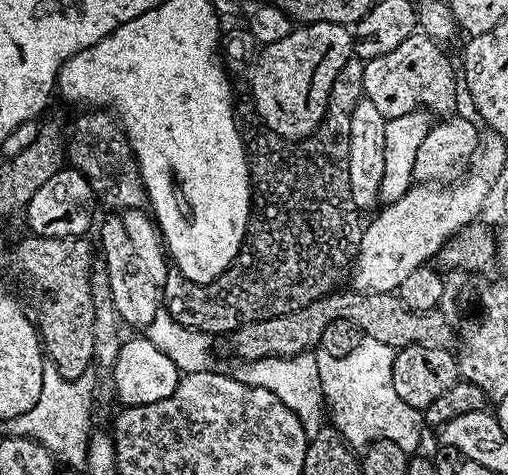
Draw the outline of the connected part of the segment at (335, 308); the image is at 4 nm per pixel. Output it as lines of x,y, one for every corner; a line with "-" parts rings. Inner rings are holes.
332,290
317,301
297,309
293,313
285,313
277,317
262,319
256,323
247,323
238,327
230,336
235,351
243,361
253,359
286,359
288,355
300,355
302,351
318,348
321,333
333,321
344,318
357,327
366,338
381,341
381,345
393,348
409,345
425,345
426,347
452,346
457,339
457,332
451,322
436,309
433,311
410,311
398,294
390,291
347,291

